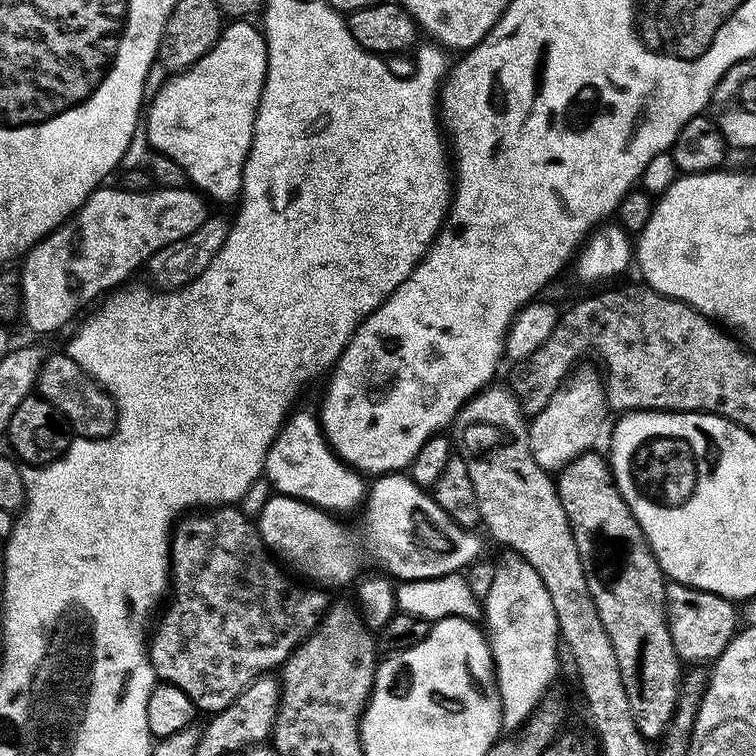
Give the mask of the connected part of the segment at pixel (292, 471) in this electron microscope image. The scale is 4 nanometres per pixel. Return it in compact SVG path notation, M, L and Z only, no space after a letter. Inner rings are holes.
M293 411L280 427L276 441L270 446L264 463L264 476L273 484L281 496L295 500L305 500L316 508L326 512L341 514L352 512L361 507L366 499L366 480L355 468L349 468L333 452L324 430L320 426L320 417L315 411Z

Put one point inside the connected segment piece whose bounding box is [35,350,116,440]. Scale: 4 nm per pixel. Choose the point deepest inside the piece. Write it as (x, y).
(89, 409)

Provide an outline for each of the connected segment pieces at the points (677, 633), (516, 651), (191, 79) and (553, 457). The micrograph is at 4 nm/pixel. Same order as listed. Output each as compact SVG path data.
M675 582L665 583L664 602L668 613L670 638L681 661L688 666L704 666L715 662L737 631L737 605L724 596Z
M508 558L503 565L502 563L497 567L494 574L494 583L490 585L490 594L481 597L475 596L468 586L467 575L453 574L450 576L439 576L438 578L430 578L429 580L406 580L396 584L396 607L401 613L406 615L416 616L418 619L435 622L442 618L450 618L451 616L461 616L473 622L479 621L480 604L484 604L484 624L482 623L483 631L488 637L488 645L492 651L492 662L496 672L496 685L500 691L500 705L502 706L502 718L504 719L503 727L505 729L512 728L511 730L519 730L524 727L526 721L532 716L532 711L540 707L540 701L545 699L548 687L552 684L552 679L556 676L556 651L561 651L562 641L560 638L560 631L558 630L558 618L554 614L554 602L550 602L550 594L546 590L546 586L542 582L542 578L538 578L538 574L534 570L534 566L530 566L524 560L519 558Z
M236 18L223 25L220 36L209 52L202 54L202 58L198 58L198 62L191 64L186 71L168 78L157 90L152 105L151 100L147 105L142 128L148 133L149 145L184 168L189 185L209 201L228 204L239 197L244 163L252 145L256 111L262 98L267 69L268 51L263 31L257 25L255 28L247 19Z
M577 367L569 375L552 395L550 402L546 402L546 406L538 415L531 417L528 424L528 445L534 462L549 474L559 473L576 456L595 449L596 439L603 432L605 435L609 423L610 409L605 381L597 369L596 373L594 369L584 367Z

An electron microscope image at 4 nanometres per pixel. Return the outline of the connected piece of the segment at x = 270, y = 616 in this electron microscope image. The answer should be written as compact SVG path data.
M236 506L200 510L185 515L175 525L170 549L170 595L163 609L164 617L156 633L153 636L151 633L148 644L148 656L157 677L163 683L178 686L178 690L182 690L182 694L186 694L193 706L204 714L221 712L252 680L279 669L285 658L311 635L330 607L327 591L295 584L287 576L289 573L265 548L257 525L253 521L251 524L240 510Z

